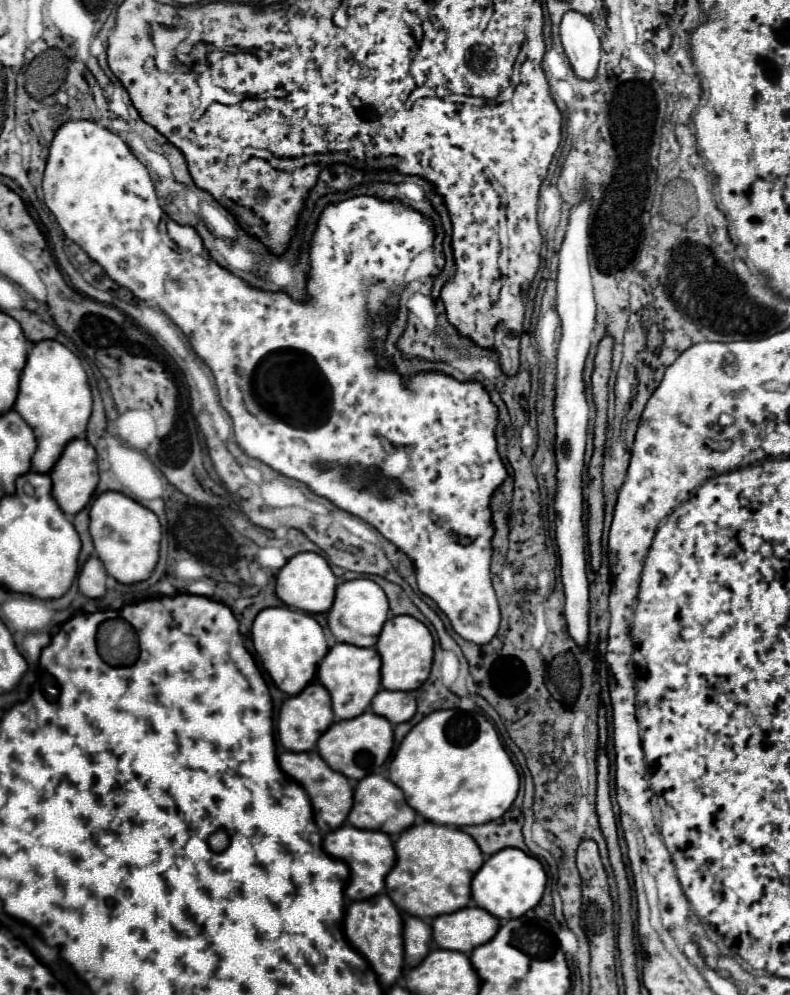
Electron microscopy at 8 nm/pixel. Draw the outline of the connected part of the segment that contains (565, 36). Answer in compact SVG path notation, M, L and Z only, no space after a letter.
M566 12L560 24L560 38L574 74L594 80L600 62L600 38L596 26L580 12Z

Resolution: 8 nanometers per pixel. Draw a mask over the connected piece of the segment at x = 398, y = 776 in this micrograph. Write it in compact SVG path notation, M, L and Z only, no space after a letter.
M436 710L428 714L406 734L390 762L388 772L390 780L404 790L406 802L428 822L442 826L470 826L492 822L512 806L520 790L520 776L510 756L506 754L494 726L482 712Z

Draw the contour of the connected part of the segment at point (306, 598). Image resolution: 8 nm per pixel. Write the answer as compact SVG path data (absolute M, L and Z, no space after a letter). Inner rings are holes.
M316 552L296 554L294 558L288 560L288 564L278 572L278 578L276 578L276 594L278 594L278 598L288 608L302 610L302 612L308 612L308 614L328 612L330 606L334 604L336 586L338 586L338 578L330 570L324 556L320 556Z

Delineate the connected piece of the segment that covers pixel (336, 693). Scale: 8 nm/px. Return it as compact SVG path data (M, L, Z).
M336 644L324 656L318 668L318 680L322 682L322 686L326 686L326 690L332 696L334 716L338 720L356 718L370 706L374 694L380 690L380 654L376 652L376 648Z

